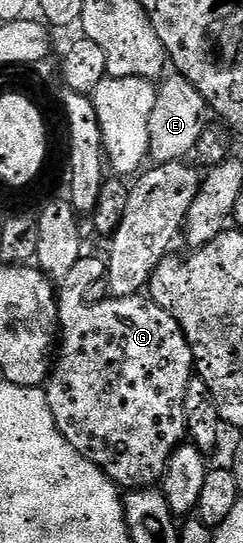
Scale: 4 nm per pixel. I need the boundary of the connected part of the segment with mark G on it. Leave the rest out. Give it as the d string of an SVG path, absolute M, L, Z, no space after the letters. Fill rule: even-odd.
M84 254L77 260L76 265L74 265L67 278L60 282L56 295L58 297L57 327L60 329L60 344L62 340L62 349L59 352L57 349L56 359L53 361L52 371L48 377L48 383L44 388L46 401L52 410L52 418L60 430L60 434L64 434L66 441L78 453L86 457L87 460L91 460L93 464L97 464L100 471L113 484L118 485L119 489L122 490L149 489L161 481L162 475L166 473L166 467L172 458L172 454L187 439L184 398L188 394L188 382L196 372L194 355L184 338L184 330L180 330L176 318L172 318L172 314L168 314L168 310L164 310L156 301L147 298L145 295L115 296L104 302L89 303L86 299L86 291L91 288L93 283L105 279L105 275L106 260L103 257L96 258L90 256L90 254Z

